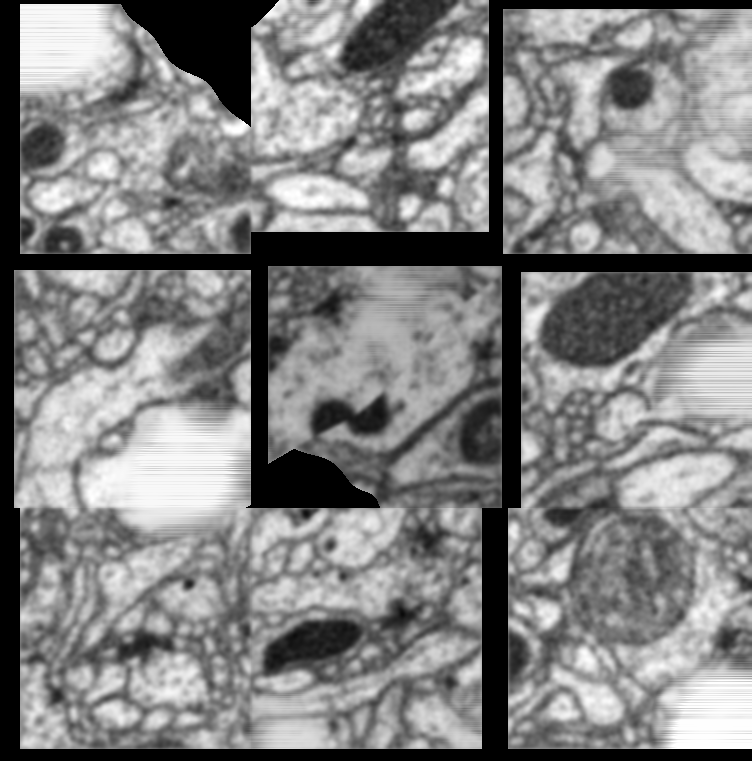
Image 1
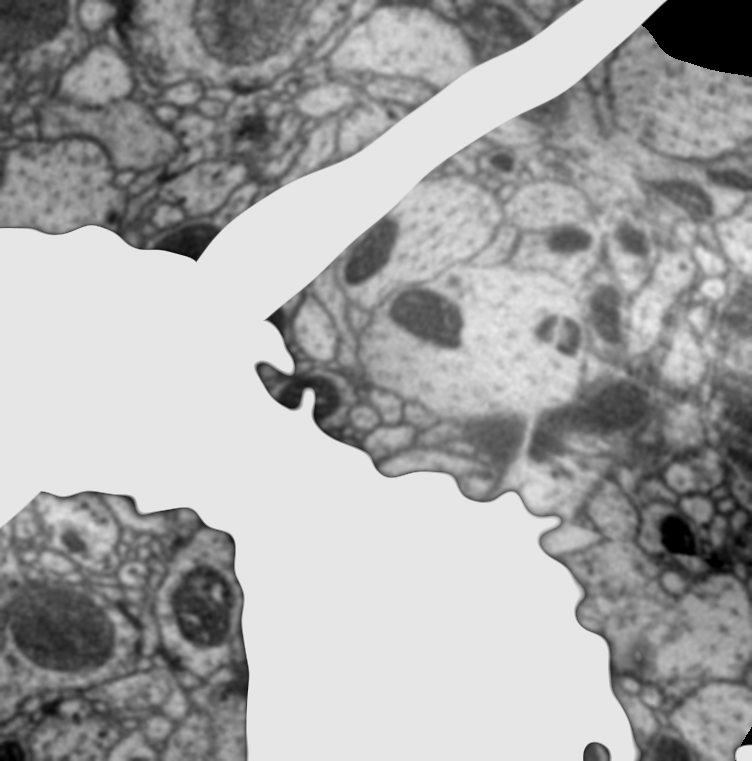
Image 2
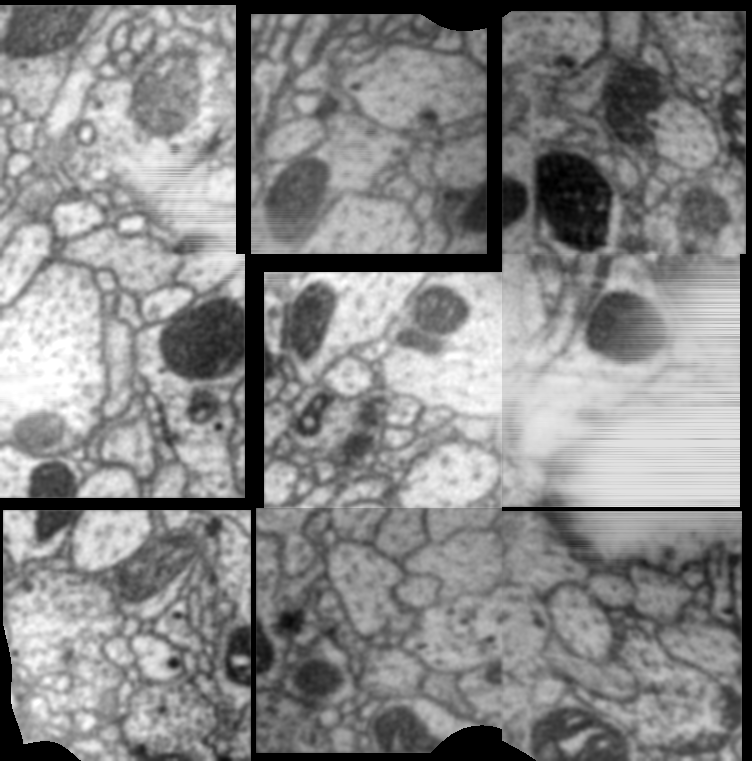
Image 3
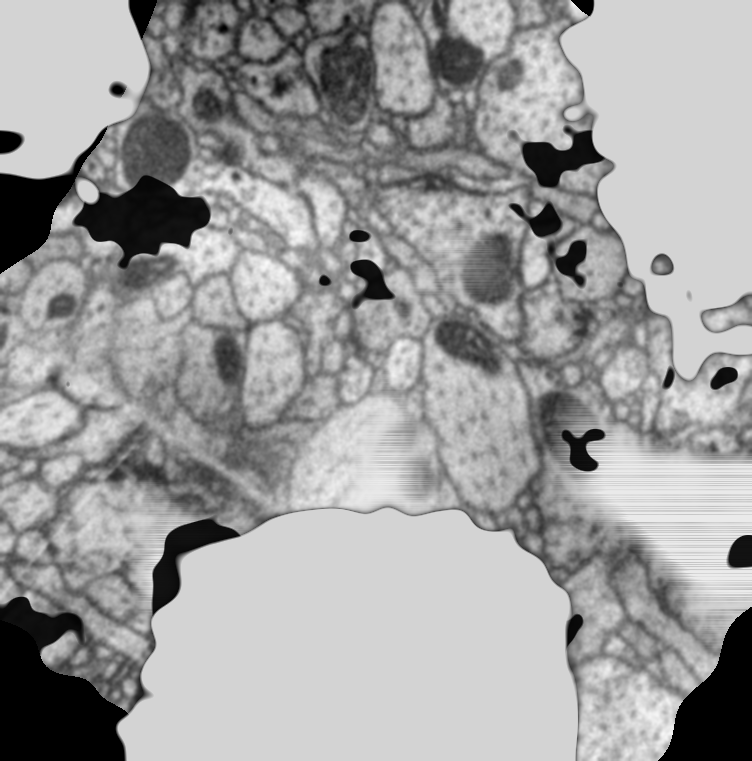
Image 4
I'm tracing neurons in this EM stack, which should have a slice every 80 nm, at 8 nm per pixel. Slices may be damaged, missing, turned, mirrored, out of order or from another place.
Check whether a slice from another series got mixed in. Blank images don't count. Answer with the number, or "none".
1

